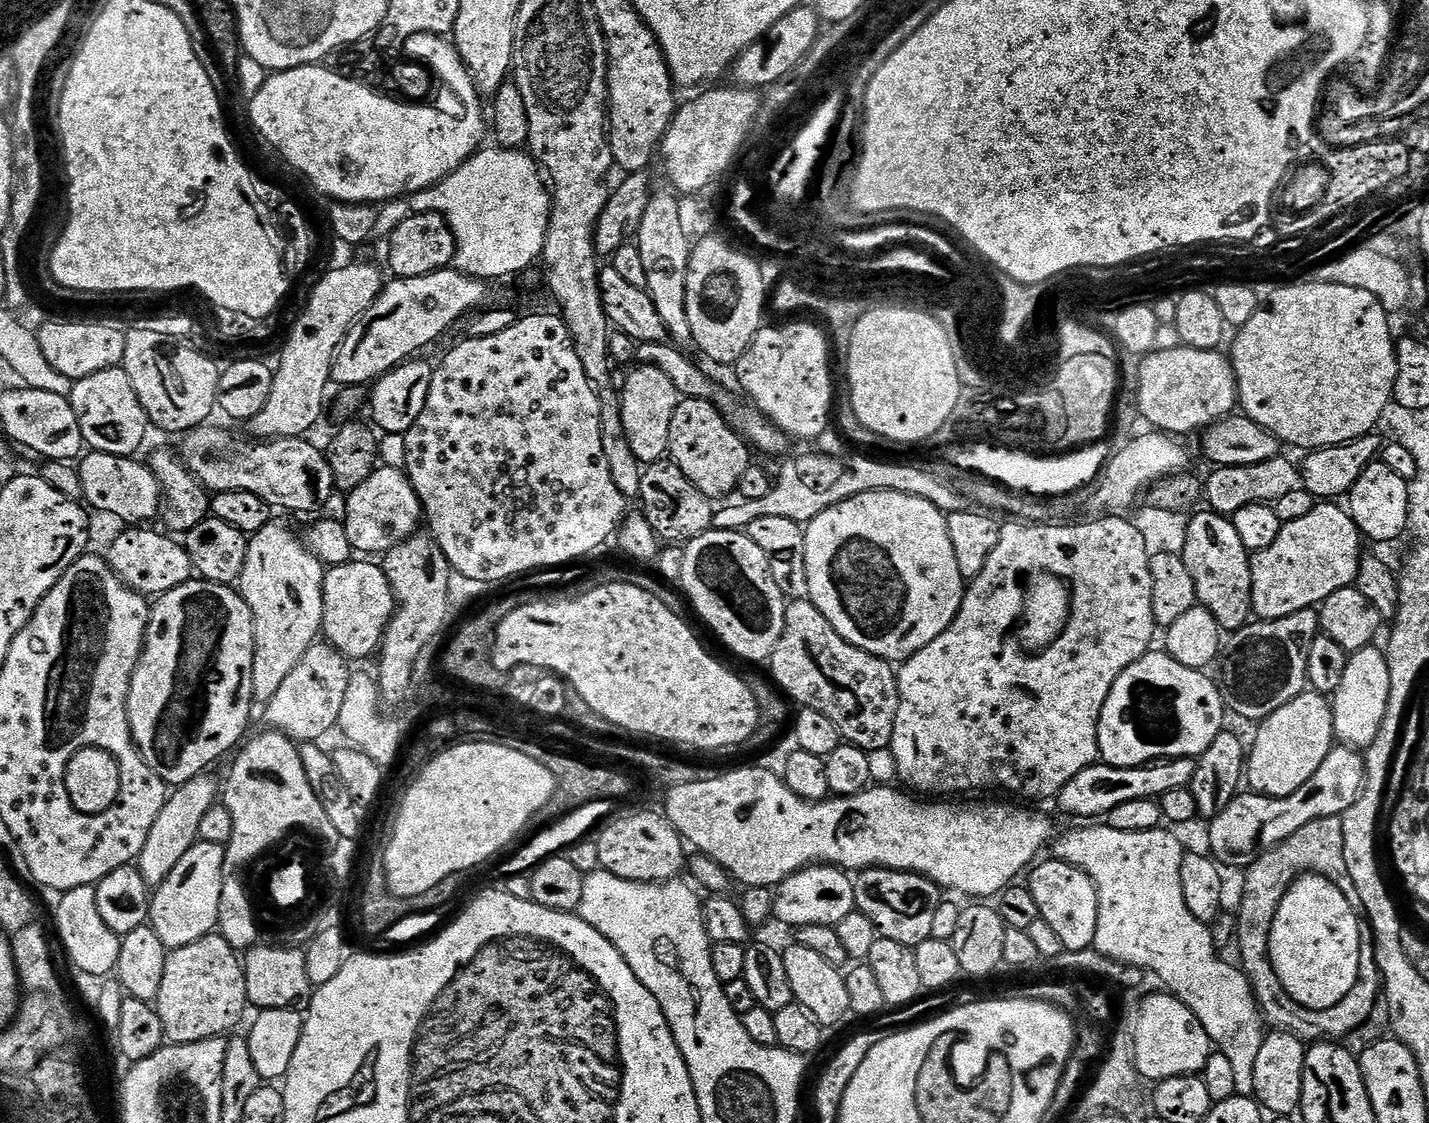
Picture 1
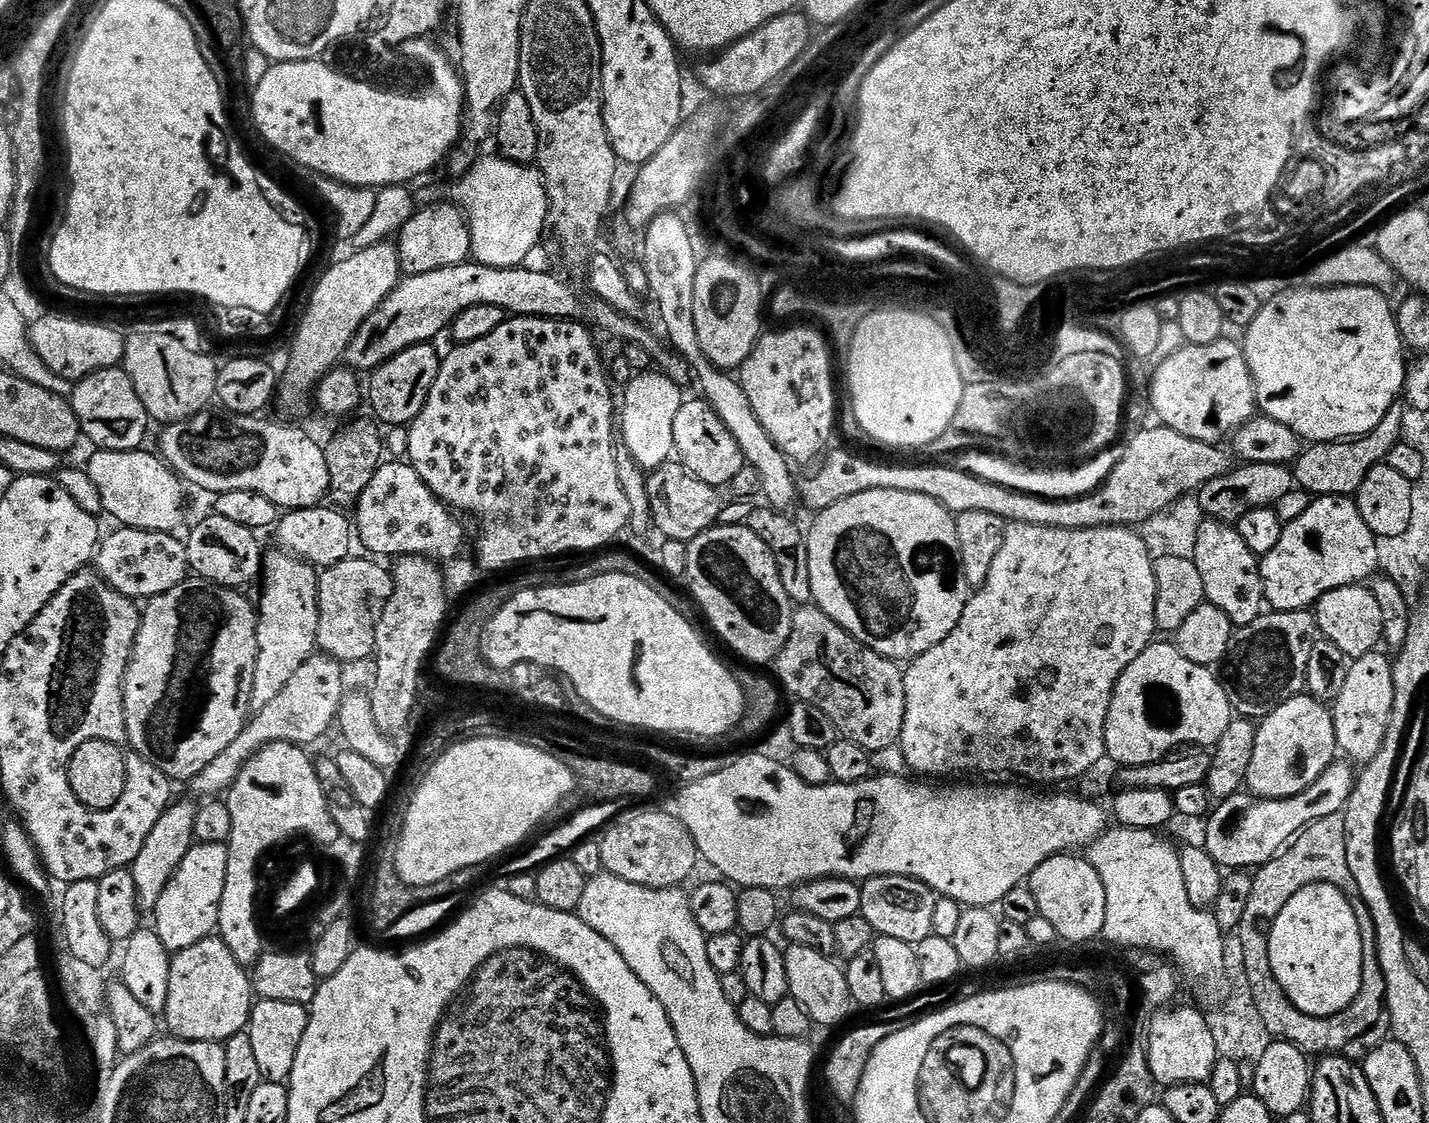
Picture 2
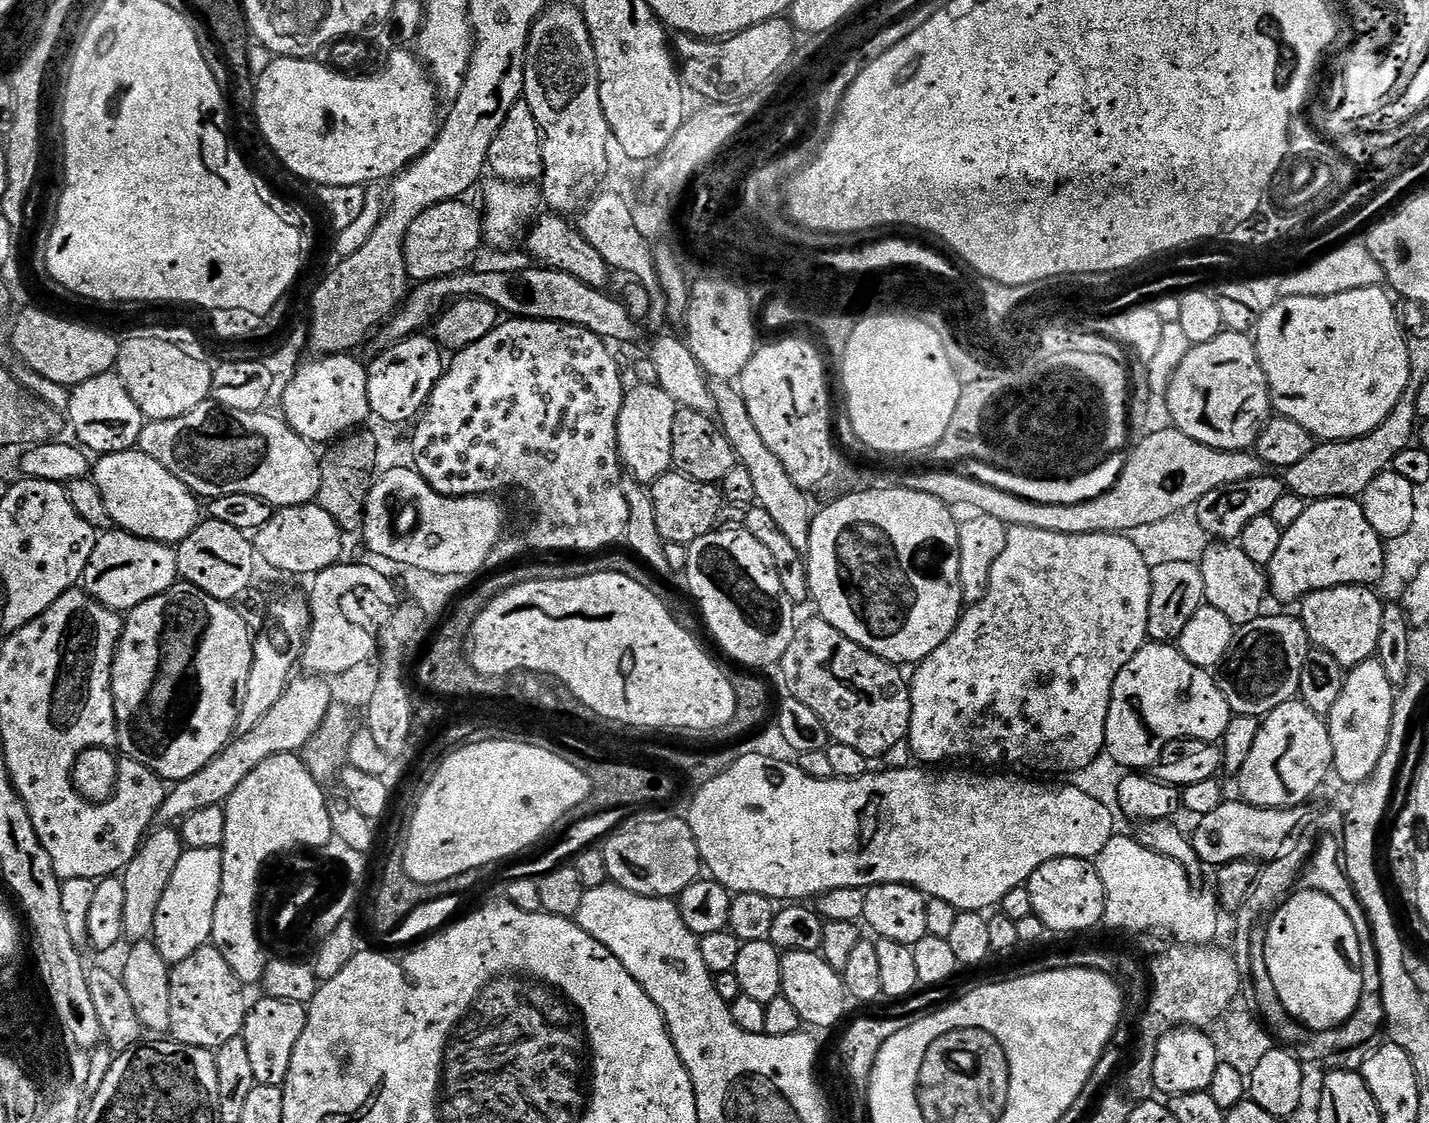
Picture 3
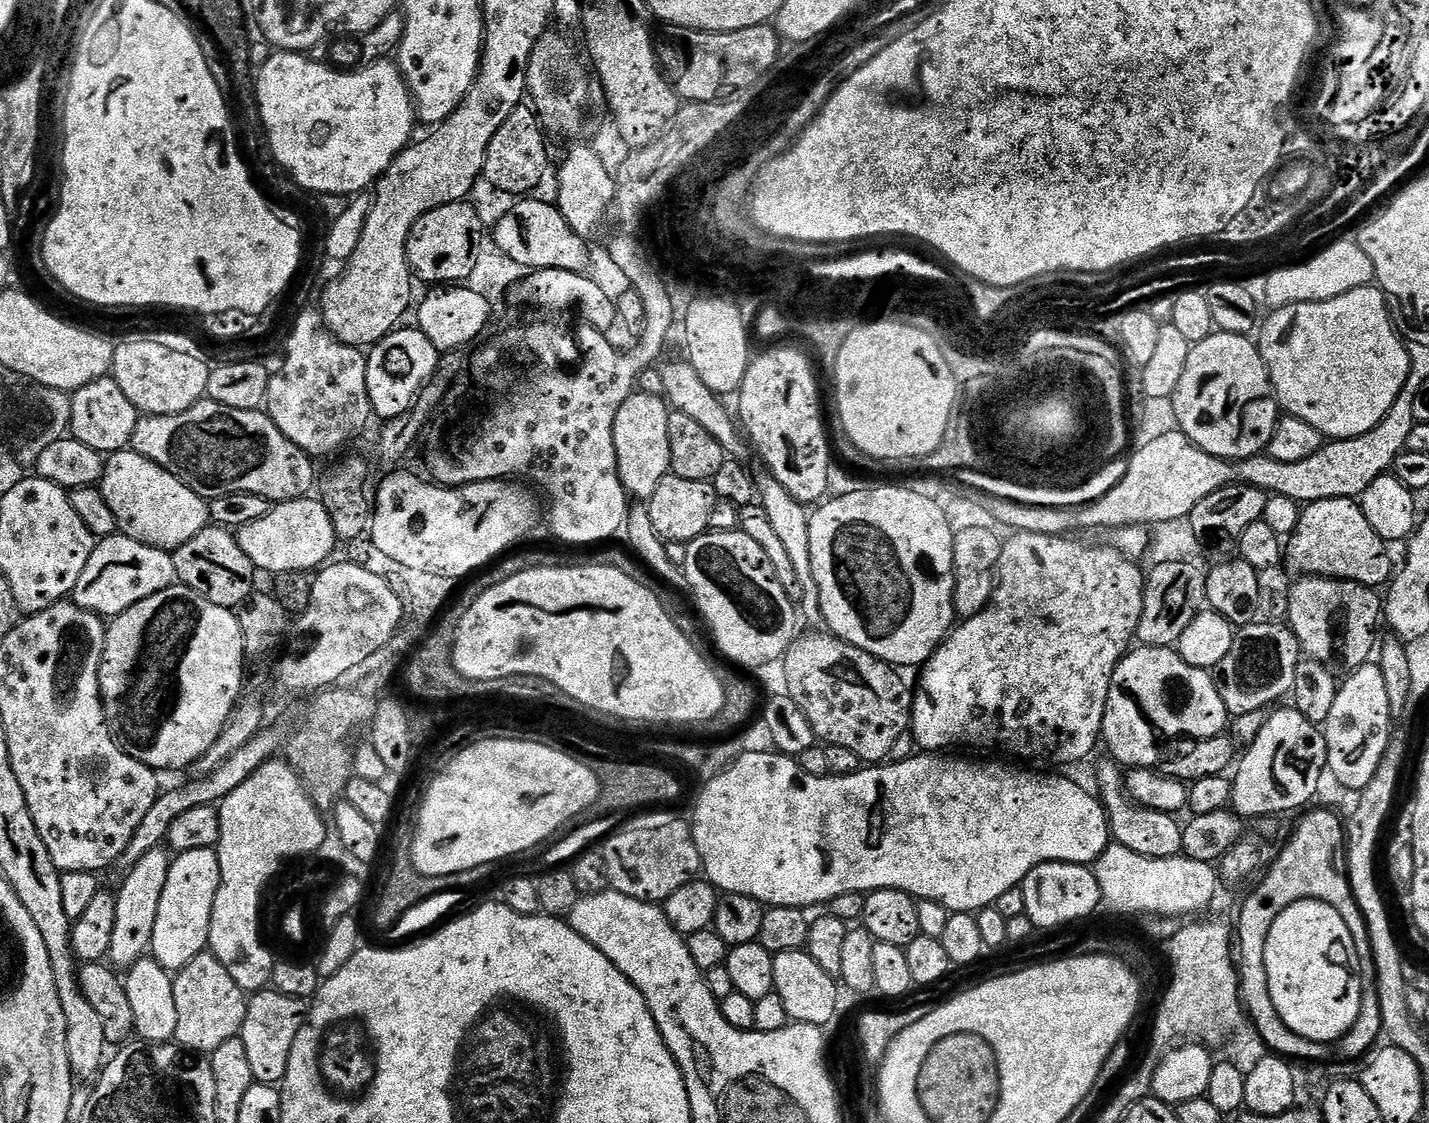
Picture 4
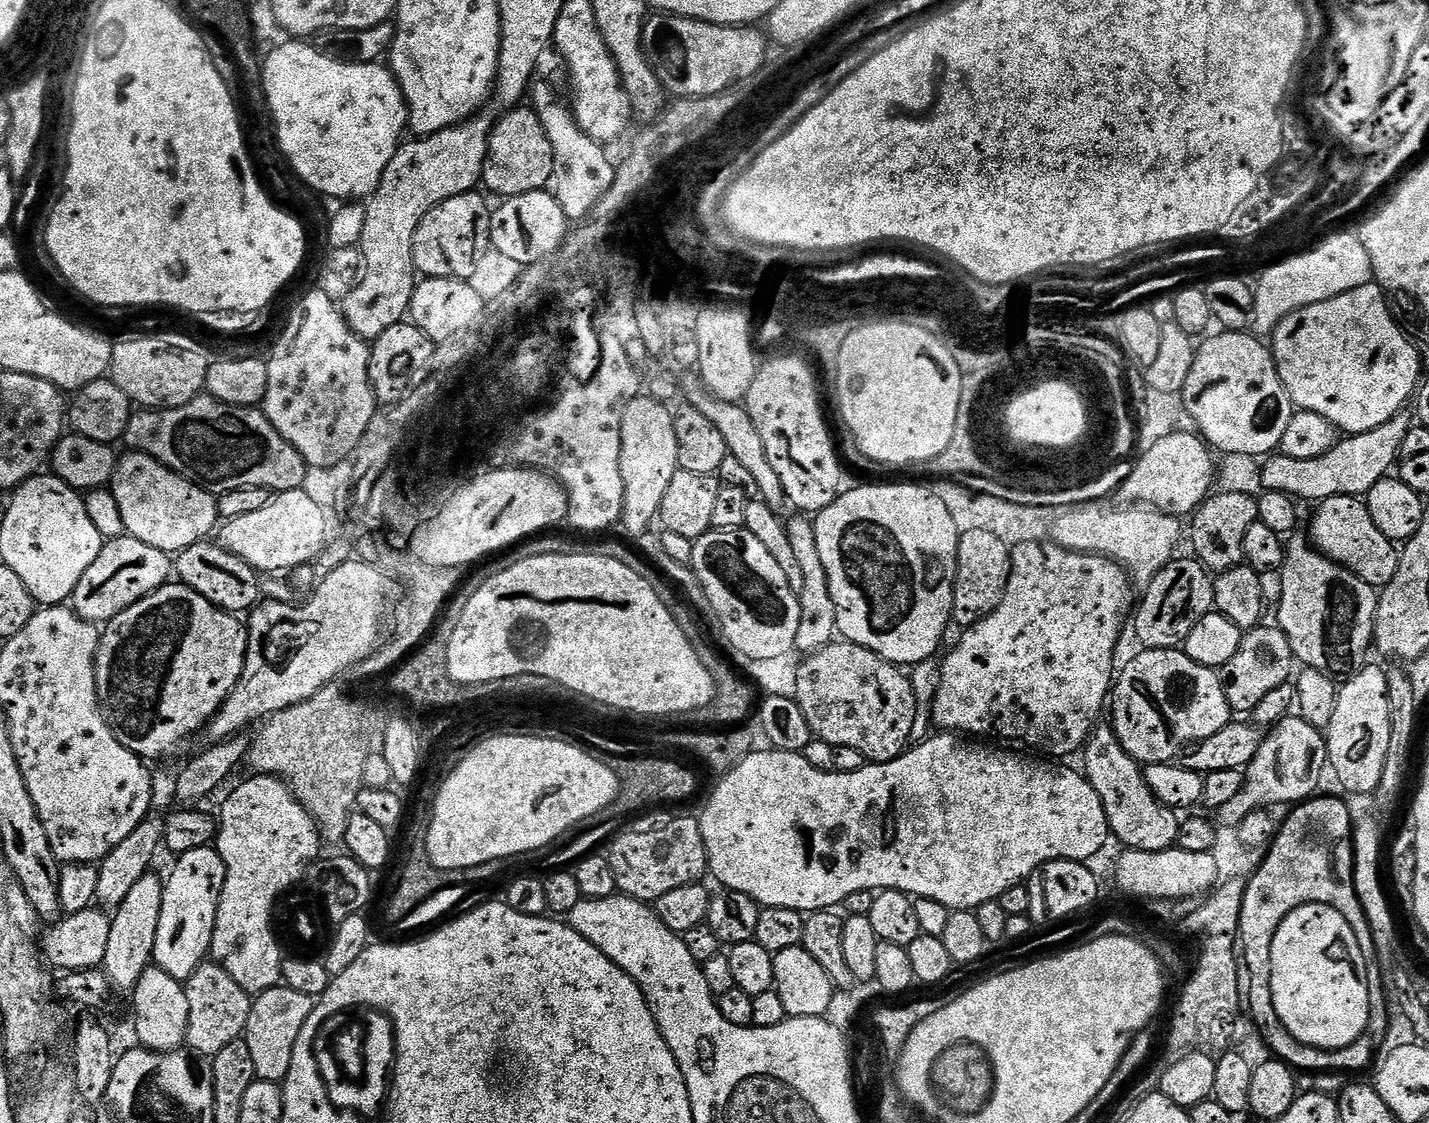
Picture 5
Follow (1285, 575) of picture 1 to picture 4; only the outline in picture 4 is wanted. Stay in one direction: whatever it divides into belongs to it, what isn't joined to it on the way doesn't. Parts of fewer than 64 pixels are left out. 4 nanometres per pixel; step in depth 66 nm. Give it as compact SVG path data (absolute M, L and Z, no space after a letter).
M1355 499L1319 500L1300 513L1298 526L1286 540L1286 568L1300 576L1329 576L1331 580L1353 580L1379 589L1394 576L1388 544L1366 522L1366 514Z

